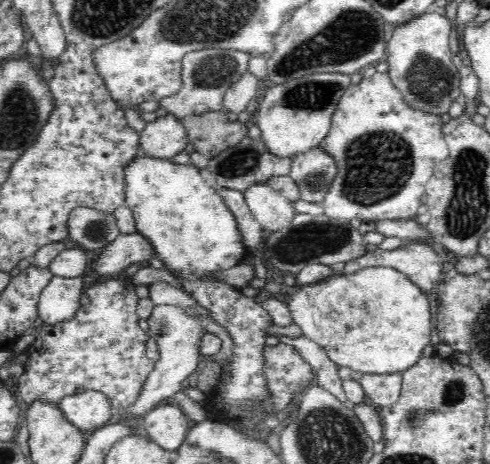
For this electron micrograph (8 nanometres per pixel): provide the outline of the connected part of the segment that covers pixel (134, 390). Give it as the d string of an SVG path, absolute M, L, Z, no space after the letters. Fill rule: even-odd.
M130 278L92 282L85 288L90 304L80 305L69 319L48 324L43 322L39 333L25 352L28 360L24 373L18 377L18 396L26 403L32 399L44 399L58 404L66 395L83 390L98 390L108 397L111 408L126 409L132 406L155 365L154 361L146 357L148 336L138 323L138 297L135 288L136 285Z

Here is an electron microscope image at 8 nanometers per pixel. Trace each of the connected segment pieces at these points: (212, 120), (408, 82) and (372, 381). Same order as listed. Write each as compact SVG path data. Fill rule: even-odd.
M207 110L181 118L186 127L188 141L194 151L207 160L223 148L236 144L248 133L246 123L230 120L224 110Z
M432 10L424 11L424 14L395 26L392 38L385 42L388 75L394 86L401 91L409 104L440 116L450 112L454 100L463 96L459 88L460 74L452 63L453 56L449 49L450 34L450 18Z
M364 373L360 383L365 396L376 407L390 406L399 397L403 373Z

